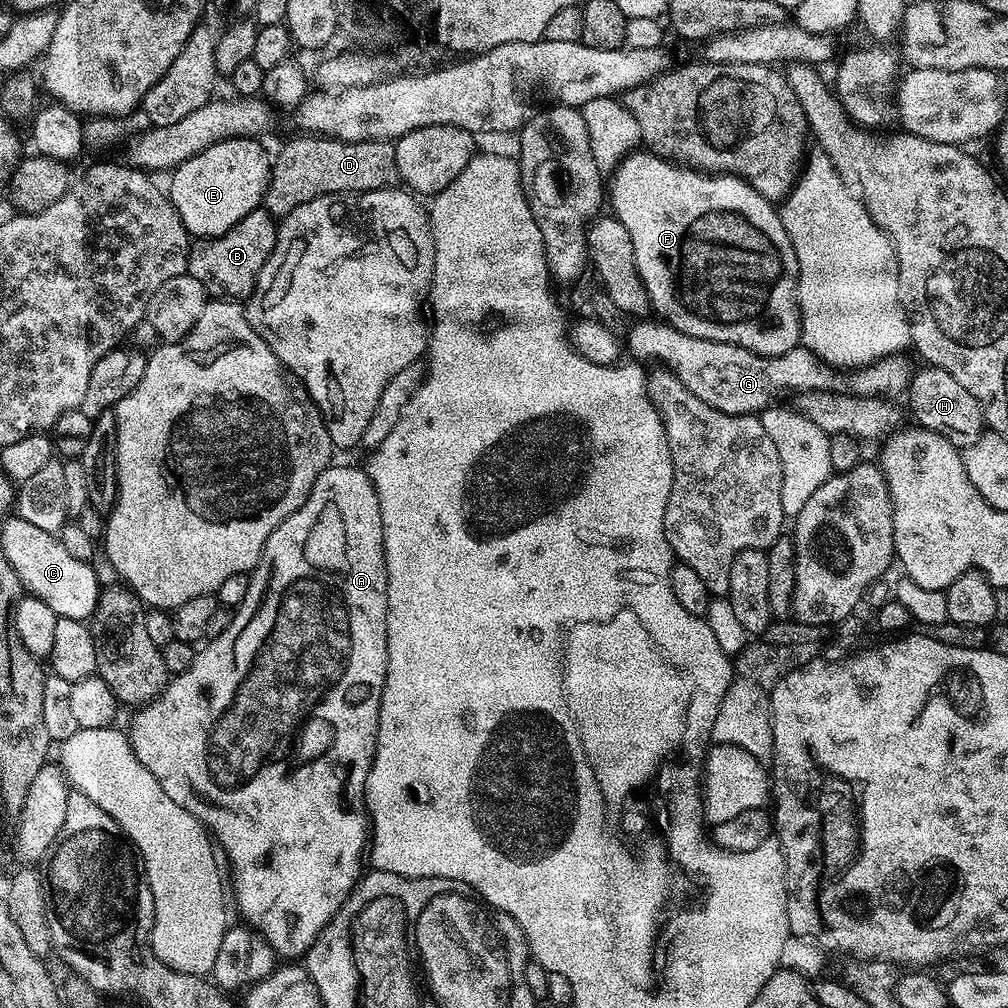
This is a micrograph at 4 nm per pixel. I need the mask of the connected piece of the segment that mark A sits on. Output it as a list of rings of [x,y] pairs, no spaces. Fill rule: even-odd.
[[[338,464],[318,474],[306,502],[294,510],[286,522],[279,524],[274,534],[270,534],[260,561],[248,576],[246,598],[235,609],[230,626],[226,626],[222,634],[211,637],[199,649],[201,652],[193,658],[188,672],[180,672],[177,676],[175,673],[163,692],[151,704],[137,711],[140,713],[133,718],[130,731],[134,754],[142,766],[146,766],[146,770],[158,778],[158,786],[162,786],[166,795],[174,798],[182,810],[200,820],[222,852],[224,847],[232,863],[232,872],[236,875],[236,904],[245,916],[241,917],[265,934],[280,958],[303,957],[321,930],[332,921],[332,915],[343,906],[362,875],[360,859],[363,856],[365,859],[366,845],[370,840],[364,787],[376,753],[380,699],[388,673],[388,575],[384,561],[382,510],[376,487],[363,467],[347,468],[344,464]]]

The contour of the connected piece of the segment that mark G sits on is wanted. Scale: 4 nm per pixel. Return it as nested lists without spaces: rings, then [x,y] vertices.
[[[644,318],[628,332],[628,352],[633,361],[645,362],[644,360],[657,360],[657,365],[663,366],[667,371],[672,372],[706,406],[714,406],[714,410],[724,412],[727,416],[750,416],[763,413],[765,408],[773,407],[776,400],[783,392],[800,392],[807,394],[817,390],[832,390],[837,387],[837,373],[832,371],[827,365],[821,364],[816,359],[810,349],[798,346],[794,350],[786,350],[786,354],[777,356],[759,356],[742,346],[734,346],[726,342],[714,342],[706,338],[694,338],[690,334],[682,334],[674,330],[668,324],[661,322],[656,318]]]

